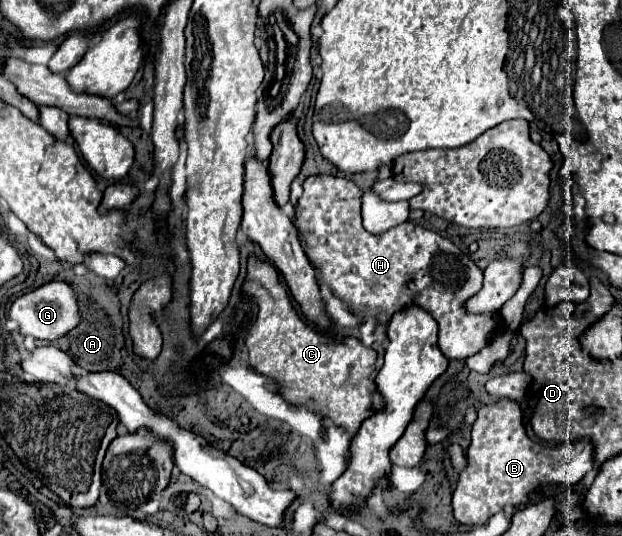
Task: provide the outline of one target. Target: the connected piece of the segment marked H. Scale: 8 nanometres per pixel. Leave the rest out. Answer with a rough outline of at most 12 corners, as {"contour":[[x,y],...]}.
{"contour":[[311,175],[295,225],[363,321],[417,303],[461,361],[503,325],[483,271],[411,221],[361,225],[363,191]]}

